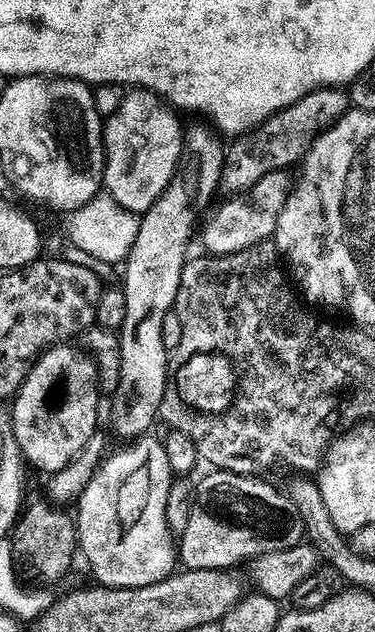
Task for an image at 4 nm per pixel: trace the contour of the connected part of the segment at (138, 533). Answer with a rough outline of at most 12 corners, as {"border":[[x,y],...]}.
{"border":[[162,439],[112,451],[77,499],[105,588],[177,564]]}

